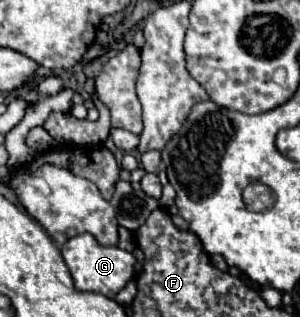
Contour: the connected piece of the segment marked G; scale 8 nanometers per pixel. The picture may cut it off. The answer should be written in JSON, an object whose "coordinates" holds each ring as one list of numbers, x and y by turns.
{"coordinates":[[79,234,71,240,67,240,61,254,73,276,77,290,101,292,107,298,115,298,115,294,133,278,135,256,117,246,101,246,91,234]]}

